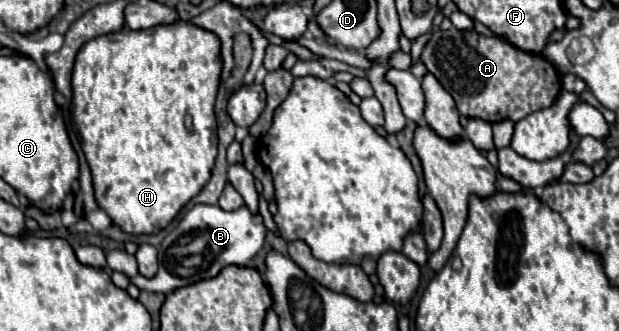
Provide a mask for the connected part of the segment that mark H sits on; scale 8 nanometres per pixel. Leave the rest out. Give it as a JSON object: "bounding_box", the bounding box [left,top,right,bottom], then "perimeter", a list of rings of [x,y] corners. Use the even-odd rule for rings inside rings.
{"bounding_box":[71,21,221,235],"perimeter":[[[175,21],[171,25],[157,25],[157,27],[151,27],[151,29],[145,29],[145,31],[123,29],[123,31],[115,31],[115,33],[109,33],[109,35],[101,35],[101,37],[95,37],[95,39],[87,41],[79,49],[75,69],[73,69],[73,83],[71,83],[73,85],[73,119],[75,119],[79,135],[83,139],[83,145],[81,145],[83,153],[85,153],[87,163],[91,167],[97,205],[125,233],[131,233],[131,235],[159,233],[161,229],[165,229],[177,217],[177,213],[183,209],[183,205],[187,201],[191,201],[207,185],[207,181],[211,177],[215,157],[217,157],[217,123],[215,123],[213,107],[215,107],[215,97],[217,97],[219,83],[221,83],[221,53],[219,53],[219,47],[221,47],[221,43],[217,43],[217,37],[211,31],[201,31],[201,27],[193,27],[193,23]],[[185,117],[193,119],[193,131],[191,133],[185,127]]]}

